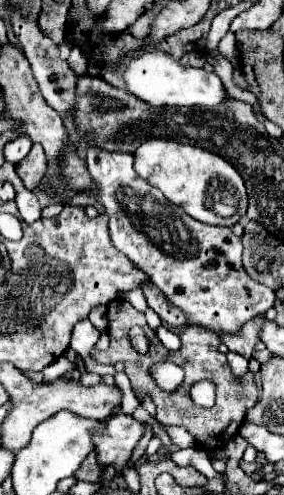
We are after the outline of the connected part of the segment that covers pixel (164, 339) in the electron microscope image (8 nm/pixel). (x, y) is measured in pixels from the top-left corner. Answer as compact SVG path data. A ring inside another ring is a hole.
M161 325L161 327L157 329L157 337L159 337L159 341L161 341L167 349L179 349L179 347L181 347L179 335L173 333L173 331L169 331L165 325Z

